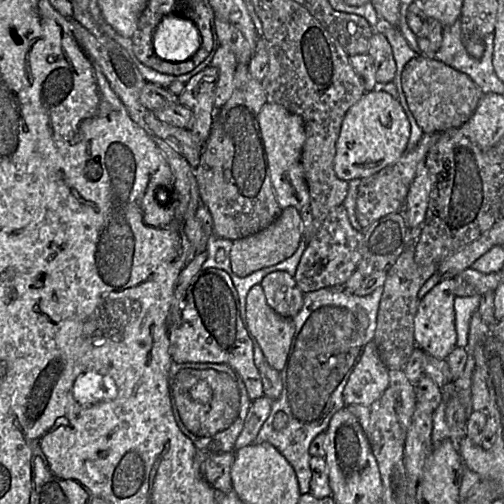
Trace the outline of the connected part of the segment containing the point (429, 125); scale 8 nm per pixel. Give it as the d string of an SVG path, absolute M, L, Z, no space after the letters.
M423 53L404 66L401 86L408 108L424 133L460 128L473 116L484 95L468 74Z

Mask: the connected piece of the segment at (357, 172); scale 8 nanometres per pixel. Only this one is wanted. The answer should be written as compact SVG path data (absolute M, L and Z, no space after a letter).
M384 90L367 91L343 119L334 158L337 177L350 181L377 173L405 153L410 135L411 123L399 100Z

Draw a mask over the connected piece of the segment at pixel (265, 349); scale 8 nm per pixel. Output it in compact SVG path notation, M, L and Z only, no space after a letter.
M260 285L253 286L247 294L245 318L248 332L254 343L260 347L267 363L278 372L281 371L286 364L295 333L295 326L292 319L280 316L267 304Z

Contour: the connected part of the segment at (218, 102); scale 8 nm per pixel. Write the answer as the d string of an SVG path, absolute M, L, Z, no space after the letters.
M217 39L211 62L211 65L217 69L217 81L214 95L214 106L217 110L225 105L233 93L234 75L237 63L230 49L223 45L219 45Z

